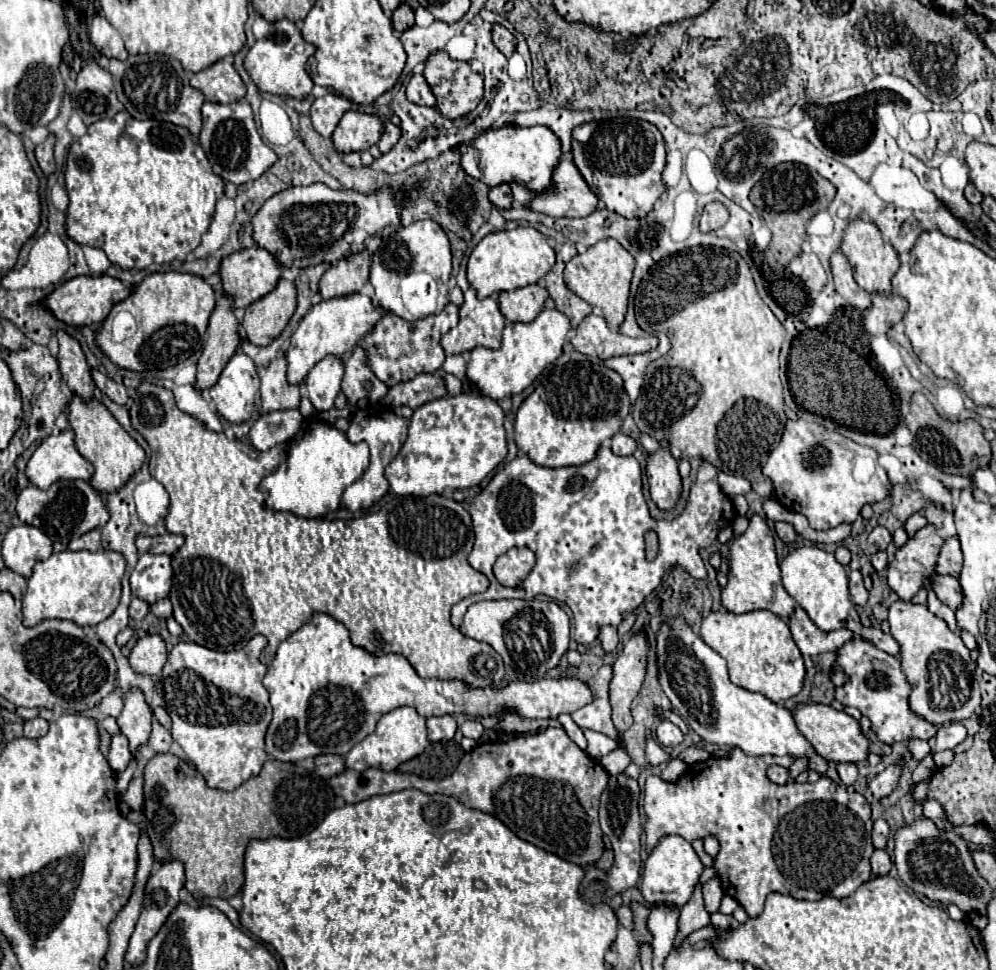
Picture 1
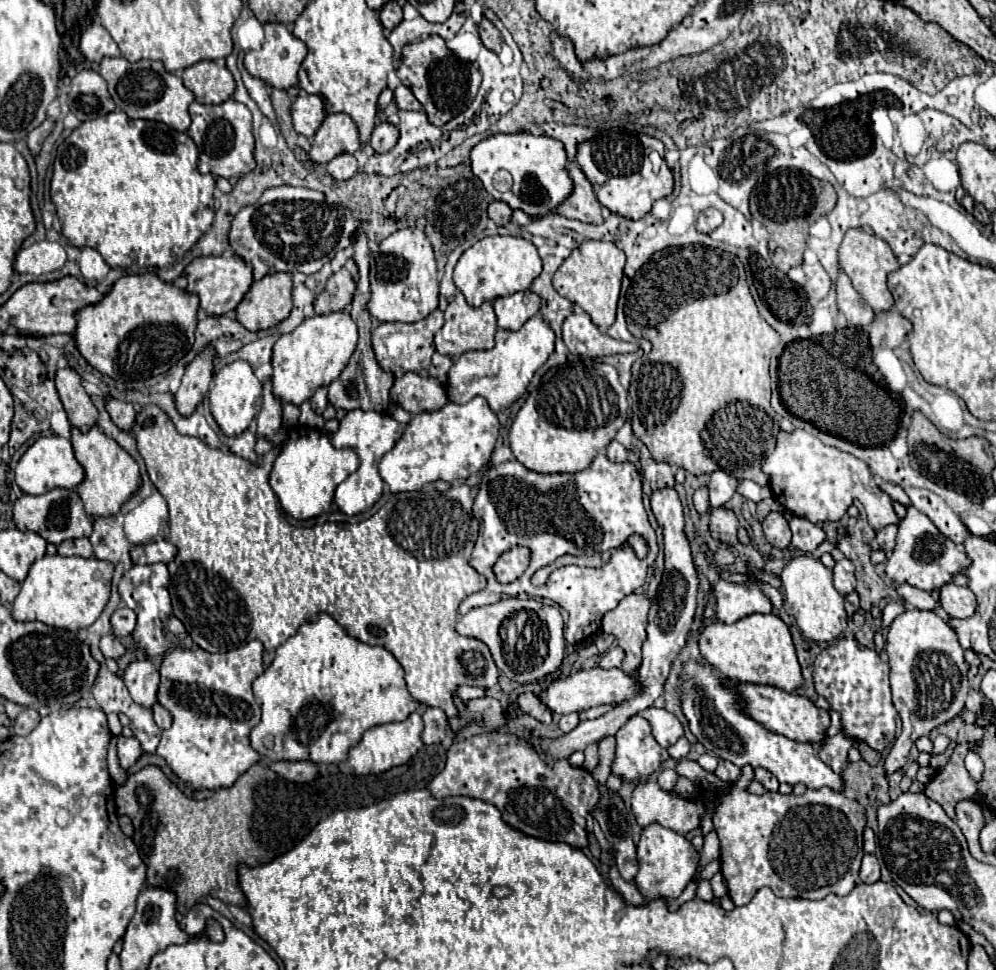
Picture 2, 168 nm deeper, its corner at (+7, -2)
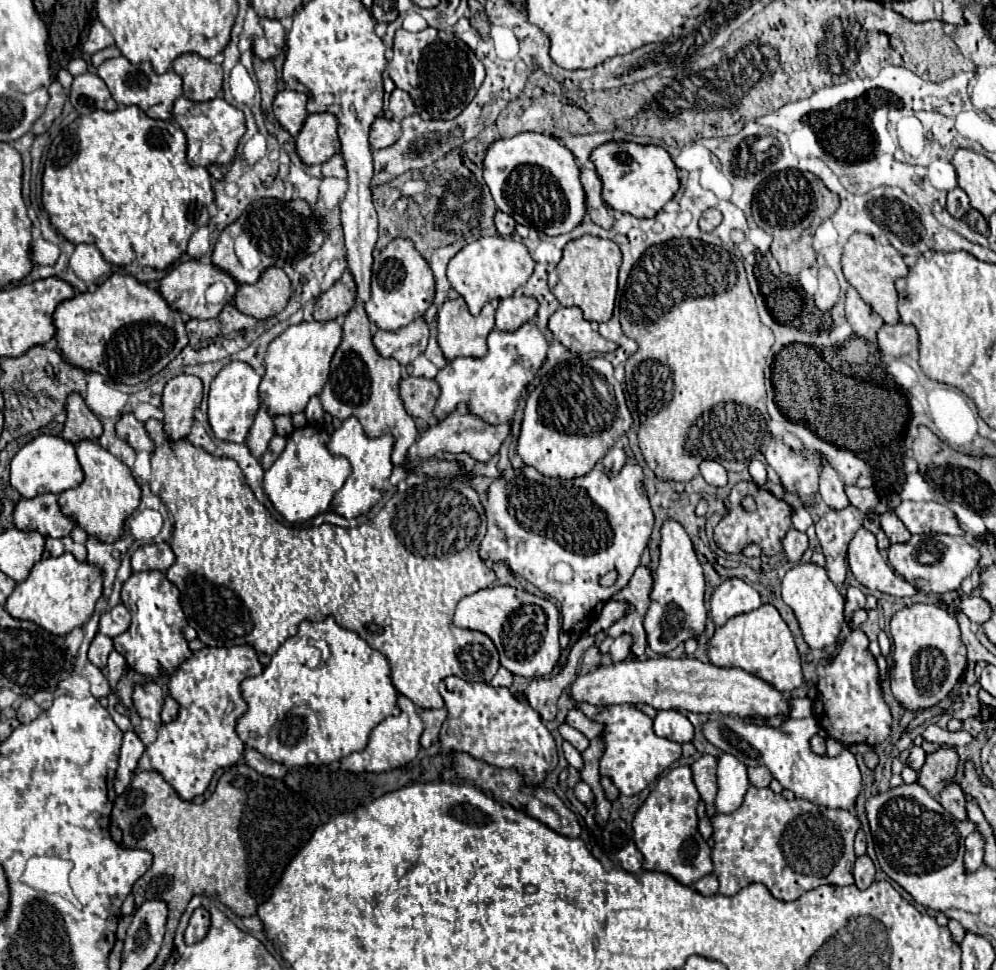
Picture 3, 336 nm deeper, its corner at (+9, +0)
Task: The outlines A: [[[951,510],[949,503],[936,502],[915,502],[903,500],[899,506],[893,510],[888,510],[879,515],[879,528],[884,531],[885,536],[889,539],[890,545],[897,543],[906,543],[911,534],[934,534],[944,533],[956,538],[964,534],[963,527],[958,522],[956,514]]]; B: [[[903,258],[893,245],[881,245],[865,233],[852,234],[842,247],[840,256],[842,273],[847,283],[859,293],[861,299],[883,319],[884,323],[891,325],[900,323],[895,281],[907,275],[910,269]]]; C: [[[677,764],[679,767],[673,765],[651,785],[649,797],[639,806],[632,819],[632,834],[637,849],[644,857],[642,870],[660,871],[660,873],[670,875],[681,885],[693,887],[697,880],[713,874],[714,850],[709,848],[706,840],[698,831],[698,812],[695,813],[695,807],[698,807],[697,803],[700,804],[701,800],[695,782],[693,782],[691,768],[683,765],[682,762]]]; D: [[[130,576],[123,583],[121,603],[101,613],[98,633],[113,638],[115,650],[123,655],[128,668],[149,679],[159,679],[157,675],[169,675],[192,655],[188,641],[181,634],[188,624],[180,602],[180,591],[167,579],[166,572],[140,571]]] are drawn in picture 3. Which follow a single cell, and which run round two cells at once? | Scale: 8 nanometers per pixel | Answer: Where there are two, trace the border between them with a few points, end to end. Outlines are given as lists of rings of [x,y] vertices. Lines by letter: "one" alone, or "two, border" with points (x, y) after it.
A: two, border (892, 510), (891, 512), (912, 533)
B: one
C: one
D: two, border (121, 601), (128, 610), (130, 622), (125, 630), (113, 638)

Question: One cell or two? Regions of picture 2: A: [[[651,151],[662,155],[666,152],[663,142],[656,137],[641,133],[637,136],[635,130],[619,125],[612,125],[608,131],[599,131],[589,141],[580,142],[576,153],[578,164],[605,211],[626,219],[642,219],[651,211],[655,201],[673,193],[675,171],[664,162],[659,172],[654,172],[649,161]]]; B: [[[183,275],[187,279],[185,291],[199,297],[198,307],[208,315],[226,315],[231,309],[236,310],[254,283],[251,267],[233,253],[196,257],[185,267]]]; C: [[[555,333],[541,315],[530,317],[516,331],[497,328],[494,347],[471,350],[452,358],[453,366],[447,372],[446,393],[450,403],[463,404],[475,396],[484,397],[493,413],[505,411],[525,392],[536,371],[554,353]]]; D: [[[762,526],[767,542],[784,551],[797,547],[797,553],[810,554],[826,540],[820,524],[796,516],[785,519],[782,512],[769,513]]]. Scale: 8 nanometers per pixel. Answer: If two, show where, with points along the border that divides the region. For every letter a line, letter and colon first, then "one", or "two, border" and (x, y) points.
A: one
B: one
C: one
D: two, border (788, 519), (791, 534), (790, 546)

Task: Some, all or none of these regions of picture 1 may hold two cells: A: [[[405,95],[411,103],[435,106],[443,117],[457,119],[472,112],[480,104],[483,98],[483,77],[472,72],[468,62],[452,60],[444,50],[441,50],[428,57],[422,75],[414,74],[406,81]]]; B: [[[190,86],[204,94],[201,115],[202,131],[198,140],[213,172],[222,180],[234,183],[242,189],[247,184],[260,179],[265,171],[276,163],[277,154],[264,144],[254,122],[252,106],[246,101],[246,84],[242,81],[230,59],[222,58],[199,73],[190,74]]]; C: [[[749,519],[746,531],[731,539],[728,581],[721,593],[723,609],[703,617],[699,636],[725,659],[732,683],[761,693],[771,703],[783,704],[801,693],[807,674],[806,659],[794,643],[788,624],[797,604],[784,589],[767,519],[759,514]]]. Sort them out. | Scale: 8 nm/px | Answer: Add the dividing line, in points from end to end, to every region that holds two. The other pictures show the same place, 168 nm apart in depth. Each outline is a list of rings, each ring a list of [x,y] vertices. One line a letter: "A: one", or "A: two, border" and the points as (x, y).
A: two, border (423, 74), (435, 98), (435, 105)
B: two, border (244, 98), (226, 103), (205, 101)
C: two, border (723, 609), (736, 613), (766, 609), (787, 621)

